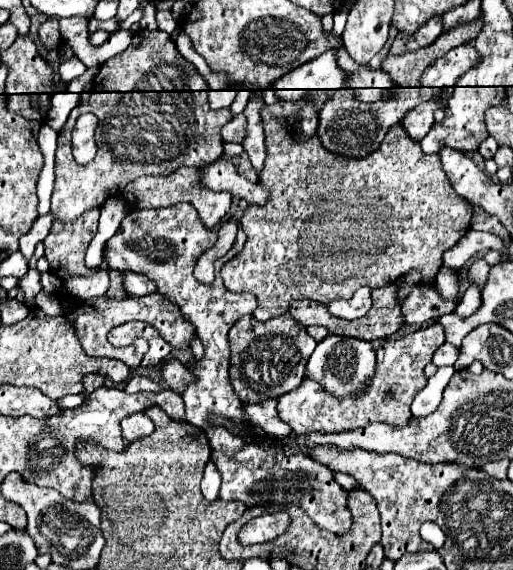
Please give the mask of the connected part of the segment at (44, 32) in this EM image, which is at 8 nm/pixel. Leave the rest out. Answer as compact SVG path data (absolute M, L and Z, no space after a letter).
M51 18L51 20L47 20L47 22L41 24L41 28L39 28L39 38L41 38L41 42L43 42L49 50L61 46L61 36L59 36L57 18Z

